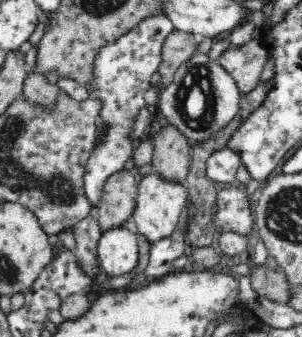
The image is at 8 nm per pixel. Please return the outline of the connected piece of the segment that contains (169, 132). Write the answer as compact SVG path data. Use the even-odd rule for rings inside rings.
M174 125L155 128L151 137L154 152L150 167L170 181L183 182L191 164L188 139Z

